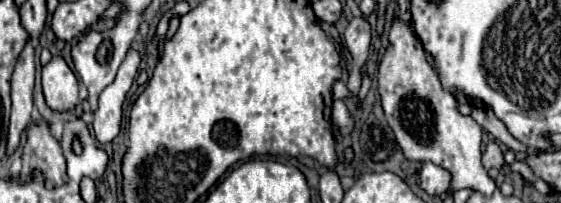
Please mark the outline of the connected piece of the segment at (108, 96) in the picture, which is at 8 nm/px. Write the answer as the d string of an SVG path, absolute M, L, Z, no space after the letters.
M130 49L124 63L120 65L120 71L118 71L114 83L110 83L100 93L98 111L94 111L94 123L92 123L92 127L96 131L96 139L100 143L112 141L120 131L122 105L124 105L128 89L132 87L136 73L138 73L138 65L140 65L140 55Z

